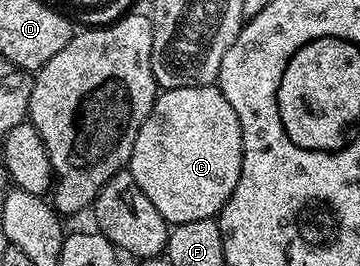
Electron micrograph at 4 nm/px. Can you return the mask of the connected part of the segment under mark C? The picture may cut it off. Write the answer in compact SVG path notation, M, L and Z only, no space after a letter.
M216 86L170 87L162 90L143 121L131 149L127 170L135 177L135 185L147 193L147 201L159 209L166 223L176 225L220 216L223 205L239 185L243 161L241 126L235 109Z

